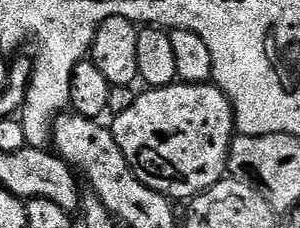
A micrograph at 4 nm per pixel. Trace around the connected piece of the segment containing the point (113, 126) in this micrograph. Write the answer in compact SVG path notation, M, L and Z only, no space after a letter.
M173 84L137 93L126 112L111 119L110 129L134 176L169 200L191 200L228 174L228 152L234 137L234 115L226 95L215 84Z

